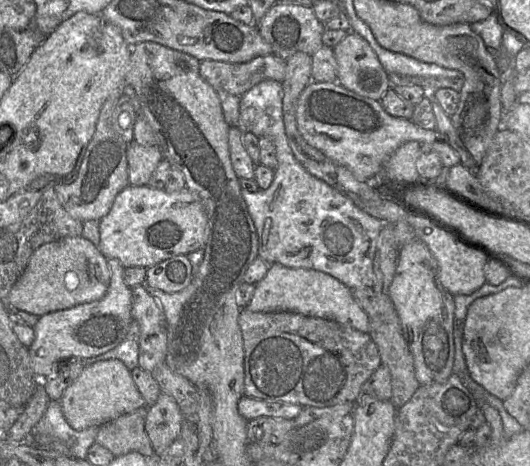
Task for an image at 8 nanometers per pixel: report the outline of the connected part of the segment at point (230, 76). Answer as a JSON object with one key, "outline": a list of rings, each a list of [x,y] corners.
{"outline":[[[273,53],[255,57],[243,63],[231,63],[217,60],[204,60],[200,62],[200,75],[217,93],[226,123],[228,126],[238,126],[240,100],[245,92],[263,80],[271,79],[280,83],[285,78],[287,60]]]}

